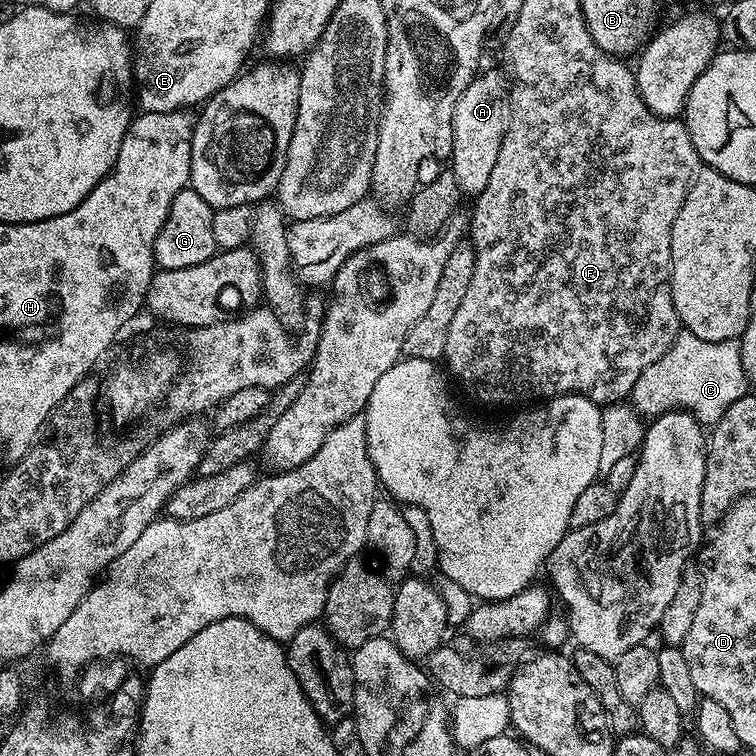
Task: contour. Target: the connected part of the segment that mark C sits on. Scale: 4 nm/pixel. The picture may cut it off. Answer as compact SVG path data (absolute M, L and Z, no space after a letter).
M681 330L670 350L638 374L638 382L634 382L632 387L630 404L648 418L679 410L689 412L701 426L711 426L720 421L722 414L726 414L738 398L746 395L747 388L744 387L749 387L749 384L737 341L706 342L706 338L698 338Z

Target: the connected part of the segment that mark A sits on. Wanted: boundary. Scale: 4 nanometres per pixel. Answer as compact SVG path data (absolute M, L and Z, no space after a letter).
M481 71L470 82L470 86L462 90L462 98L458 98L458 106L454 106L450 171L465 197L475 198L482 190L486 190L486 182L490 182L490 174L494 171L494 161L498 159L498 150L502 146L506 129L508 129L508 88L505 77L501 73L499 76L496 72Z

